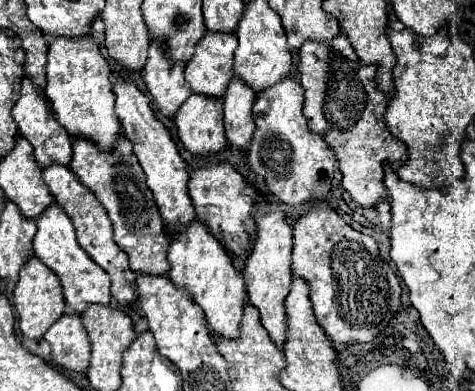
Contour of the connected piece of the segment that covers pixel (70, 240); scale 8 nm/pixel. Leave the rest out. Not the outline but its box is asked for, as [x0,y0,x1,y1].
[33,203,111,315]

